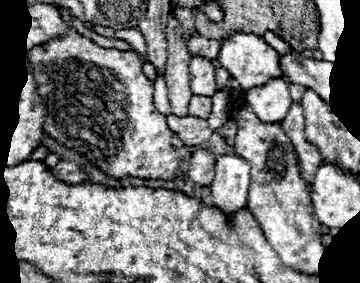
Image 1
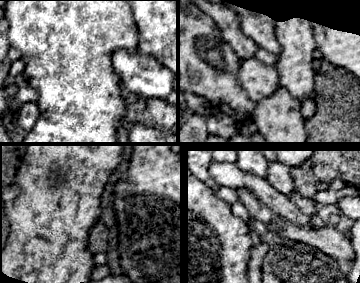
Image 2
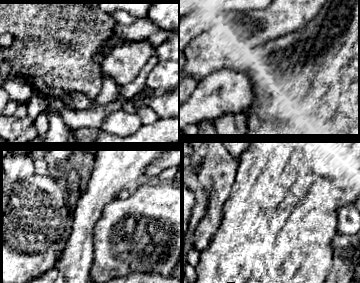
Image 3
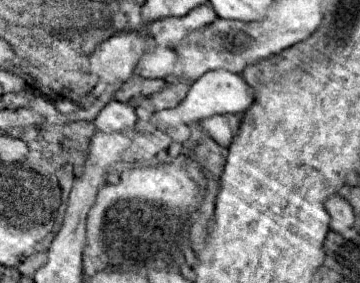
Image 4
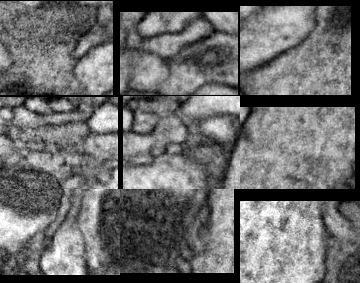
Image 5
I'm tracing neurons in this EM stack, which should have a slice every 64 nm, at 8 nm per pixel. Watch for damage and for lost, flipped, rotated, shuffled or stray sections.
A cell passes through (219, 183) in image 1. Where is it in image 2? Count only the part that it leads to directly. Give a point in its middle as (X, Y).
(148, 78)

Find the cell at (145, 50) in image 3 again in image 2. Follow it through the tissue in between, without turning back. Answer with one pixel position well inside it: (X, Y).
(277, 120)

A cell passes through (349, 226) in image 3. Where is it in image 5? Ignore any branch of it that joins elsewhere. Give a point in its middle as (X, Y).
(336, 226)

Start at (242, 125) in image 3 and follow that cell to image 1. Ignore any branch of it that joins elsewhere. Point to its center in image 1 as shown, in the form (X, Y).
(201, 164)

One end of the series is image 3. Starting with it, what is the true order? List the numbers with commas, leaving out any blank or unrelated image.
3, 4, 5, 1, 2

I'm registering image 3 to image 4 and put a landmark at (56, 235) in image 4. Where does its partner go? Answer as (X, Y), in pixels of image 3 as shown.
(63, 252)

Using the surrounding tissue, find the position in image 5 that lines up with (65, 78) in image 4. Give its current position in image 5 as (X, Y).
(58, 78)

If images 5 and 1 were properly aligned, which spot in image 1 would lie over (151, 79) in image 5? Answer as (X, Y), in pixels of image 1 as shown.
(259, 113)

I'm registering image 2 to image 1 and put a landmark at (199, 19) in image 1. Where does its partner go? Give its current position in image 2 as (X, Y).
(302, 185)

